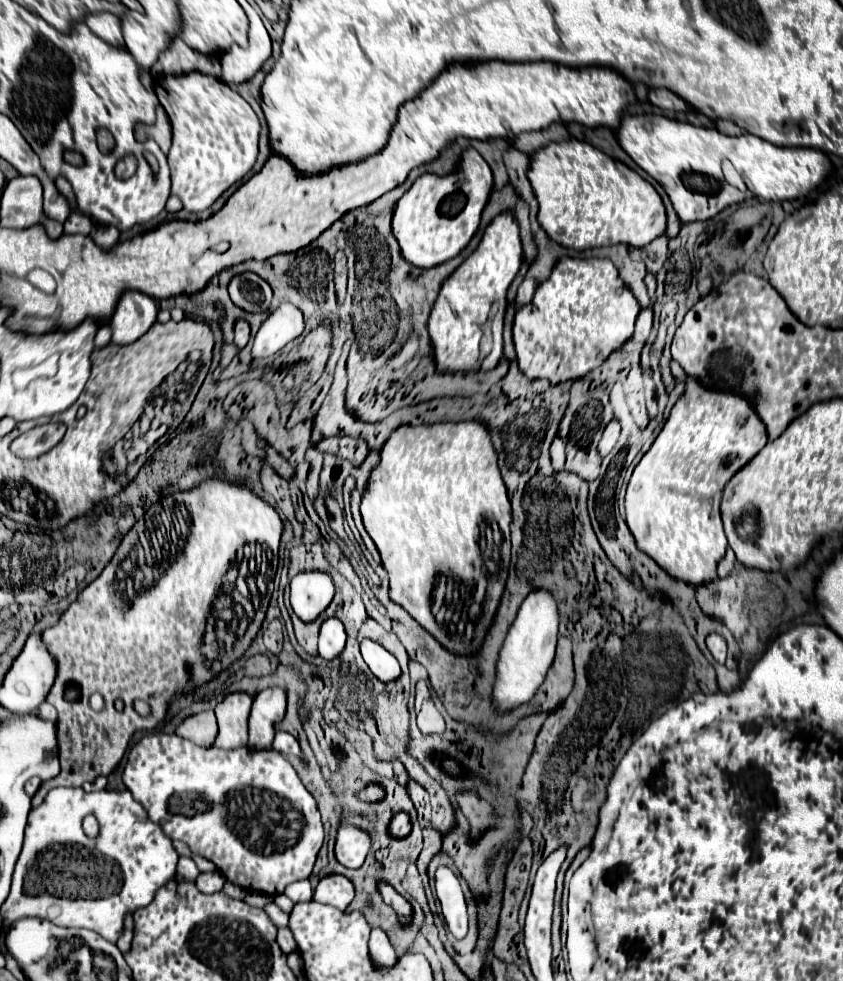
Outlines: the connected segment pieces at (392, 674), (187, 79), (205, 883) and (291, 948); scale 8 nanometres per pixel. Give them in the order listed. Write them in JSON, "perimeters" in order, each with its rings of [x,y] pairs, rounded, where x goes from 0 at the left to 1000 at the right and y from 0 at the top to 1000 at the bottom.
{"perimeters":[[[[431,650],[428,652],[428,667],[431,667],[431,673],[435,675],[438,683],[454,695],[464,695],[473,689],[476,681],[473,681],[473,675],[471,671],[457,663],[452,656],[447,656],[445,652],[438,652],[438,650]]],[[[224,73],[215,77],[191,77],[184,82],[184,96],[193,110],[198,112],[205,128],[205,147],[198,157],[203,171],[203,200],[210,200],[222,216],[241,216],[246,214],[274,188],[286,183],[305,163],[307,135],[310,126],[300,110],[288,102],[279,92],[274,92],[262,82],[238,75]]],[[[253,887],[253,889],[241,889],[241,891],[236,891],[231,899],[234,899],[236,907],[241,907],[241,909],[246,909],[246,911],[253,911],[253,909],[265,907],[269,895],[267,895],[260,887]]],[[[331,946],[331,952],[329,952],[329,962],[336,966],[338,972],[348,972],[352,968],[352,962],[348,958],[348,952],[343,946]]]]}

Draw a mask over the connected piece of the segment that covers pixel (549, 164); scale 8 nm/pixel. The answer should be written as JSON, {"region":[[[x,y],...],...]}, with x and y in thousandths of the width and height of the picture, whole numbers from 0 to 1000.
{"region":[[[675,141],[637,153],[625,181],[639,206],[639,228],[670,253],[696,255],[737,247],[763,253],[791,234],[789,208],[779,194],[739,165],[692,143]]]}

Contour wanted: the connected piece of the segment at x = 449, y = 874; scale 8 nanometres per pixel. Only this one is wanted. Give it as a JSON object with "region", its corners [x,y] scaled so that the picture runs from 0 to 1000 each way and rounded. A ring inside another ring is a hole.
{"region":[[[530,883],[516,887],[516,907],[526,926],[526,936],[537,954],[549,956],[554,952],[554,924],[547,909],[547,901],[540,889]]]}

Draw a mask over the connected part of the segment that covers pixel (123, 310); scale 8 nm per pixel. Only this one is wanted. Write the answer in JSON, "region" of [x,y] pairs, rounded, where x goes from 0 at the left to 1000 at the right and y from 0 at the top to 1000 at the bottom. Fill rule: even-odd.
{"region":[[[148,296],[132,320],[136,351],[160,349],[186,324],[186,308],[167,298]]]}

